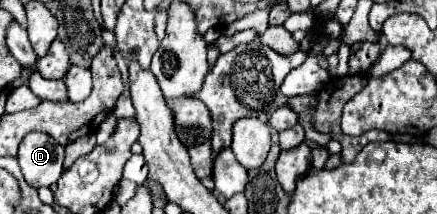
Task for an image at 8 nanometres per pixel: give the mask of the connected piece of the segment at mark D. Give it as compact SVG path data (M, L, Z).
M32 132L20 142L18 162L30 186L54 186L64 170L64 146L44 132Z

